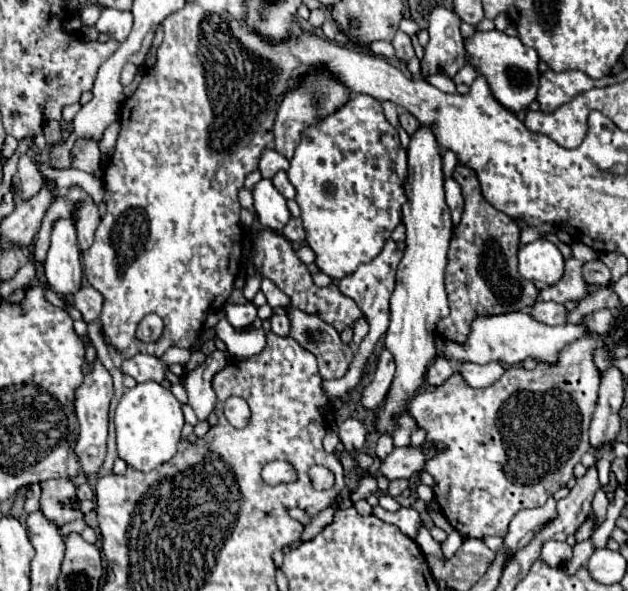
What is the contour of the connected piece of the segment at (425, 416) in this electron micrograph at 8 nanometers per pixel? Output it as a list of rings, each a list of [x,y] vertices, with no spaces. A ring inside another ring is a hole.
[[[581,338],[561,352],[557,364],[539,364],[533,370],[511,366],[493,386],[481,390],[467,386],[461,374],[455,372],[445,384],[419,392],[411,400],[409,412],[419,428],[427,430],[427,444],[447,444],[445,452],[427,460],[425,470],[437,480],[433,492],[445,518],[463,538],[505,536],[511,518],[519,510],[545,504],[549,496],[573,478],[575,464],[589,452],[589,422],[599,390],[599,372],[593,364],[593,350],[597,346],[601,346],[599,340]]]

